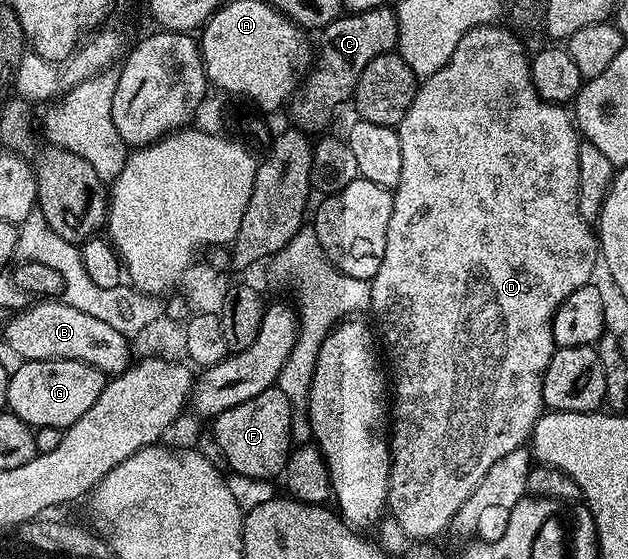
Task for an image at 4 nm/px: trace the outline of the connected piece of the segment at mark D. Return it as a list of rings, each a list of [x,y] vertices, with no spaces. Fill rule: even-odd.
[[[499,23],[479,25],[473,31],[469,31],[463,36],[461,43],[457,43],[457,51],[453,51],[449,63],[445,63],[445,67],[441,67],[441,71],[437,71],[433,76],[422,78],[421,84],[416,88],[413,103],[409,107],[409,111],[405,111],[405,119],[401,119],[401,123],[397,126],[397,132],[401,139],[401,183],[397,183],[397,187],[393,190],[393,215],[389,215],[389,231],[387,232],[387,242],[385,243],[385,255],[381,259],[381,267],[377,267],[377,275],[370,280],[371,307],[369,313],[370,316],[375,316],[373,325],[377,330],[378,336],[382,340],[384,337],[388,341],[385,361],[389,366],[389,389],[393,394],[393,400],[389,405],[391,474],[389,475],[389,491],[387,492],[387,509],[390,516],[395,517],[397,522],[401,523],[402,530],[407,538],[415,539],[417,537],[417,541],[421,543],[430,542],[432,540],[430,537],[439,537],[442,533],[446,534],[450,530],[451,521],[457,515],[457,511],[461,511],[465,499],[469,499],[469,495],[473,495],[473,491],[477,491],[477,483],[481,483],[481,479],[485,479],[485,475],[489,475],[489,467],[493,467],[493,463],[497,463],[497,459],[501,459],[501,455],[509,455],[509,451],[517,451],[528,444],[531,432],[535,430],[535,425],[539,422],[539,418],[545,409],[543,403],[543,372],[549,367],[549,359],[554,355],[557,348],[553,339],[553,331],[551,330],[553,315],[557,311],[557,307],[561,307],[561,303],[565,303],[565,299],[569,299],[569,295],[573,295],[573,291],[577,291],[577,287],[585,287],[592,284],[594,277],[591,276],[595,273],[595,264],[598,266],[601,261],[596,234],[593,232],[592,226],[584,221],[581,211],[575,202],[577,191],[579,190],[579,184],[577,183],[577,151],[581,144],[581,137],[577,132],[577,126],[572,114],[564,106],[555,105],[552,101],[543,101],[541,95],[537,95],[537,91],[533,87],[533,79],[531,78],[529,53],[523,50],[522,43],[509,30],[502,29],[501,26],[502,24]]]

